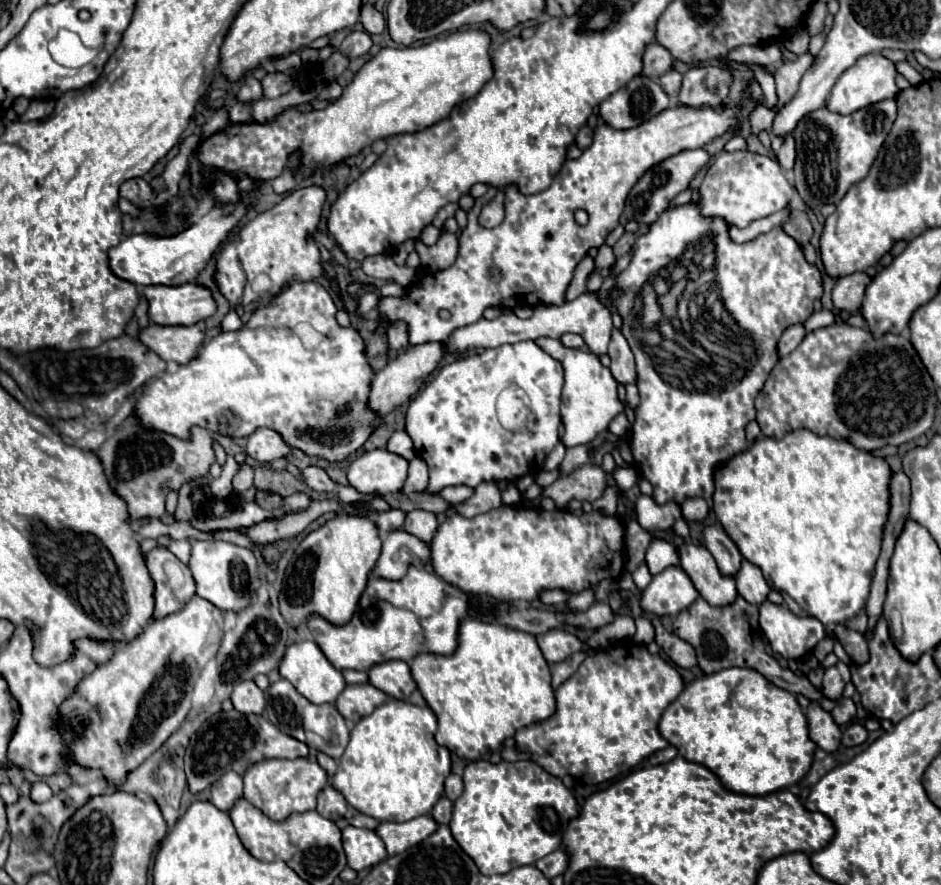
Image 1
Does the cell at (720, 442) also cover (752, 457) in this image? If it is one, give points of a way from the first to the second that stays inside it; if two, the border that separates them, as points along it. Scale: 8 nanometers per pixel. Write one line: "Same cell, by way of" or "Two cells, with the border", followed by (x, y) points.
Two cells, with the border (710, 496), (714, 487), (713, 474), (715, 470), (723, 462), (735, 456), (735, 454), (746, 450), (749, 444)

